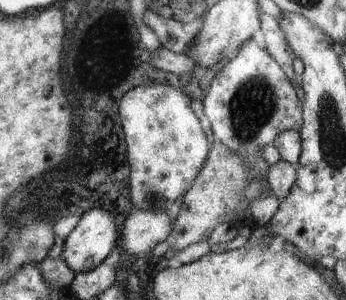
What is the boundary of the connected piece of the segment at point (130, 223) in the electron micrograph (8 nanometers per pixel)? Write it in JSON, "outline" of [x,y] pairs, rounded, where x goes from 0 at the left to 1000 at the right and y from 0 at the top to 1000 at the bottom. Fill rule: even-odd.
{"outline":[[[387,697],[367,723],[353,763],[353,827],[364,847],[399,860],[436,853],[451,813],[486,800],[497,767],[497,733],[480,700],[428,707]]]}

